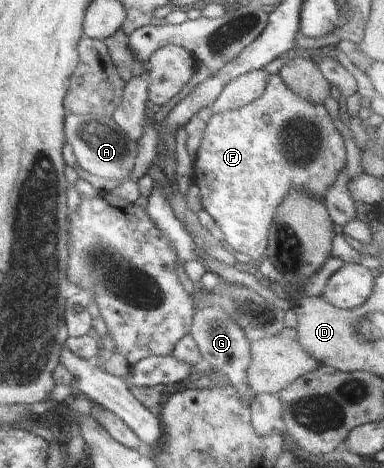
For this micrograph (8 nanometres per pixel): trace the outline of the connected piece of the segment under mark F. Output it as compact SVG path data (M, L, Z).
M277 75L269 77L265 93L237 111L215 113L205 129L205 137L193 157L191 180L199 189L203 210L207 211L225 235L224 243L248 255L257 264L267 249L269 227L275 217L275 209L281 205L289 189L301 189L313 197L324 199L329 187L333 187L337 175L347 161L343 133L335 127L327 107L313 103L289 89Z

